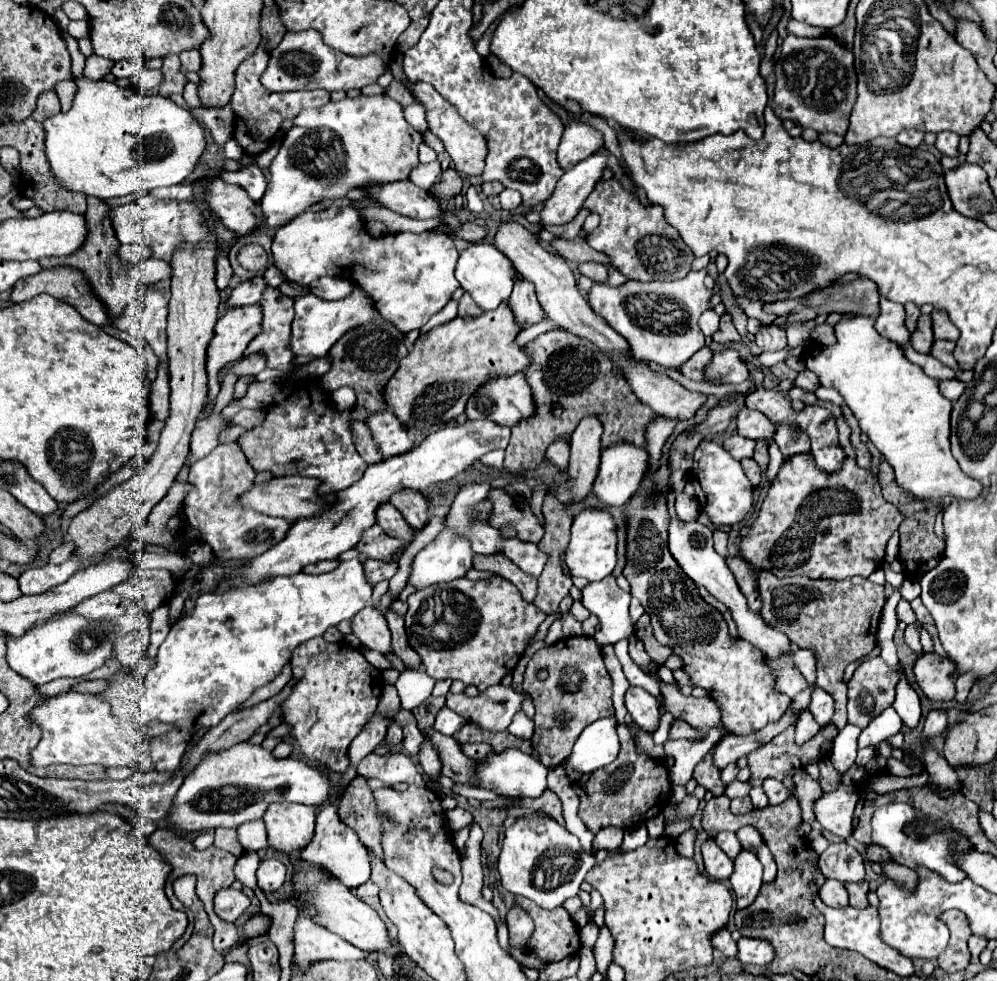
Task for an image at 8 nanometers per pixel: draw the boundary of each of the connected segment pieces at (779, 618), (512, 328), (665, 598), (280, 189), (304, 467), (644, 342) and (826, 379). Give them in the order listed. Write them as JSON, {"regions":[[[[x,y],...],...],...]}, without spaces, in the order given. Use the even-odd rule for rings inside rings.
{"regions":[[[[760,572],[758,586],[760,586],[762,600],[764,600],[760,614],[766,620],[766,624],[784,632],[792,640],[792,644],[796,644],[798,648],[806,648],[816,656],[816,676],[818,676],[816,682],[820,688],[824,688],[828,694],[834,696],[836,714],[834,714],[832,722],[838,730],[842,730],[848,724],[848,720],[846,720],[846,690],[848,690],[848,686],[844,682],[844,670],[850,662],[858,660],[860,656],[868,656],[876,646],[874,636],[878,632],[880,612],[886,602],[884,586],[872,584],[868,578],[862,578],[862,576],[852,576],[846,580],[808,580],[806,576],[776,578],[776,576],[772,576],[772,572]]],[[[500,304],[500,308],[482,312],[478,318],[456,316],[452,322],[420,334],[414,348],[400,362],[398,372],[386,384],[388,406],[404,426],[418,426],[418,420],[454,420],[464,412],[468,398],[480,384],[528,368],[530,356],[516,344],[520,330],[512,308]]],[[[658,416],[646,430],[646,450],[650,454],[650,470],[642,488],[626,504],[628,524],[628,562],[624,576],[630,582],[630,592],[652,616],[654,634],[670,634],[670,648],[682,656],[684,670],[690,674],[692,686],[700,686],[722,708],[724,726],[738,736],[748,736],[768,722],[778,720],[788,708],[788,698],[774,690],[774,678],[760,650],[740,638],[730,638],[722,614],[710,608],[698,594],[696,584],[678,568],[668,552],[668,508],[662,496],[652,496],[652,472],[658,468],[662,446],[672,434],[678,420]]],[[[388,94],[358,96],[328,102],[322,108],[308,108],[294,118],[294,128],[282,140],[280,152],[270,166],[272,182],[262,198],[266,226],[282,226],[302,214],[312,204],[322,200],[344,198],[350,188],[360,188],[366,182],[396,182],[406,180],[410,170],[418,166],[418,146],[422,134],[416,132],[404,118],[402,106]]],[[[318,378],[288,380],[280,384],[274,402],[266,408],[266,418],[258,428],[246,430],[238,444],[246,454],[250,466],[256,472],[268,470],[272,476],[308,476],[318,478],[318,494],[332,494],[348,488],[352,482],[360,480],[368,464],[354,448],[352,422],[368,420],[370,412],[366,408],[334,410],[328,402],[328,392],[320,388]]],[[[704,268],[700,272],[690,272],[686,278],[674,282],[628,280],[614,290],[608,284],[594,284],[588,300],[594,312],[598,316],[604,316],[610,328],[624,336],[630,354],[636,360],[680,370],[680,364],[684,364],[684,360],[690,360],[692,354],[696,354],[706,344],[706,336],[698,326],[698,318],[702,316],[702,312],[714,308],[710,304],[714,288],[708,288],[704,284],[706,276],[708,270]]],[[[852,314],[844,316],[836,324],[836,338],[838,344],[834,346],[812,346],[810,352],[806,354],[806,366],[808,370],[816,372],[820,378],[822,386],[836,388],[848,408],[854,412],[854,416],[860,422],[860,430],[868,434],[868,438],[874,442],[874,446],[886,456],[886,460],[892,464],[896,472],[896,482],[914,494],[920,500],[930,500],[930,502],[940,502],[944,508],[952,502],[952,498],[976,498],[980,494],[980,482],[968,478],[956,458],[950,454],[950,400],[946,400],[938,392],[938,380],[930,378],[922,372],[920,366],[912,364],[910,360],[904,358],[902,348],[880,336],[874,328],[874,318],[868,316],[856,316],[850,318]]]]}

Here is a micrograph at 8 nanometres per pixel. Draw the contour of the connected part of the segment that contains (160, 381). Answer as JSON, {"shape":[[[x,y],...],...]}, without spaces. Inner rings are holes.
{"shape":[[[162,360],[158,364],[158,378],[152,382],[152,396],[150,396],[150,406],[152,414],[158,420],[166,420],[170,412],[170,384],[168,384],[168,364]]]}

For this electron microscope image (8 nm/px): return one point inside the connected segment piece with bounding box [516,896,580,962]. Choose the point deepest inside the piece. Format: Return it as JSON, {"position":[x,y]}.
{"position":[556,936]}

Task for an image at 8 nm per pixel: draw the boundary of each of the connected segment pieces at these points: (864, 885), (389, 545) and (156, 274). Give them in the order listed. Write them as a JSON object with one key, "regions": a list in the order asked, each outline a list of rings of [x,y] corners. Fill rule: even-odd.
{"regions":[[[[856,882],[856,884],[846,884],[846,890],[850,894],[850,906],[854,908],[866,908],[868,902],[868,882]]],[[[372,526],[364,532],[362,540],[356,544],[356,550],[368,558],[392,560],[392,552],[400,552],[400,546],[404,544],[398,538],[388,536],[380,526]]],[[[146,258],[130,272],[130,276],[138,278],[142,284],[156,284],[160,280],[170,278],[170,264],[160,258]]]]}

